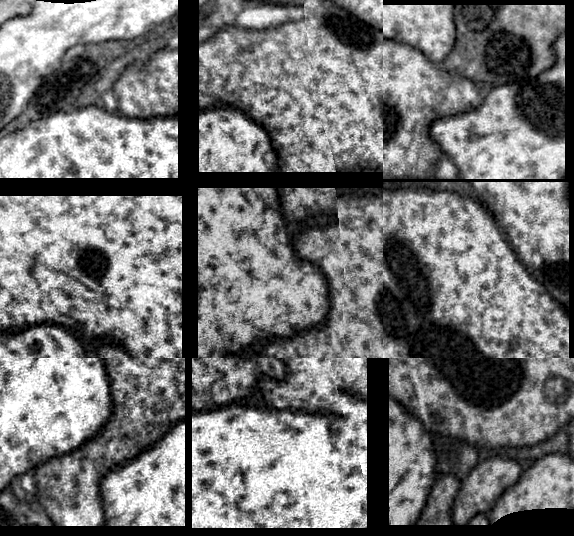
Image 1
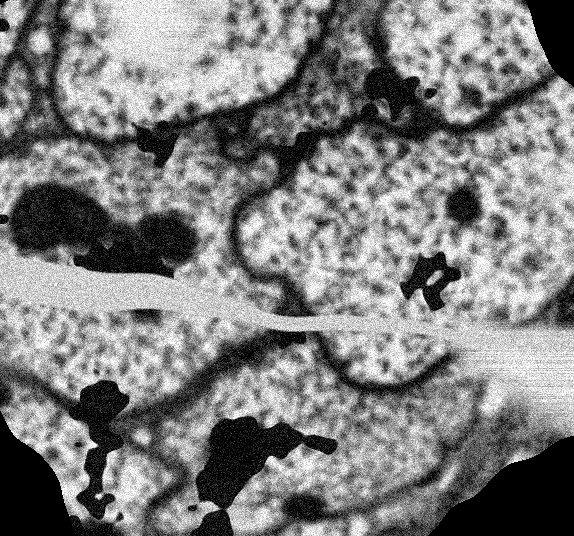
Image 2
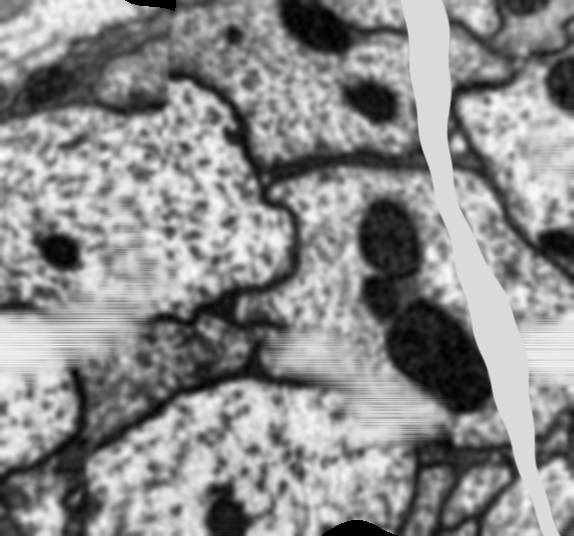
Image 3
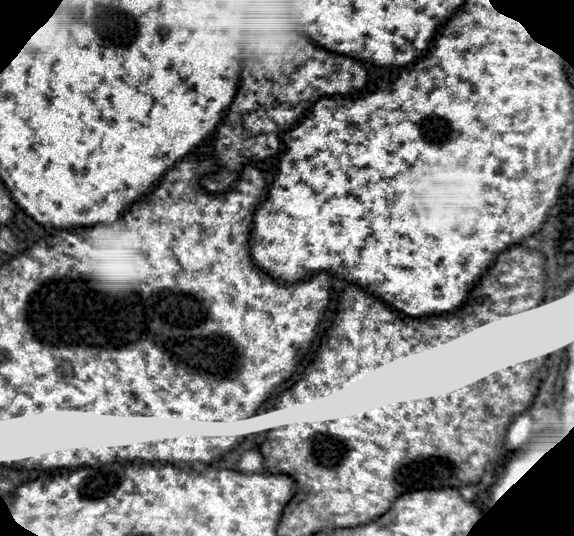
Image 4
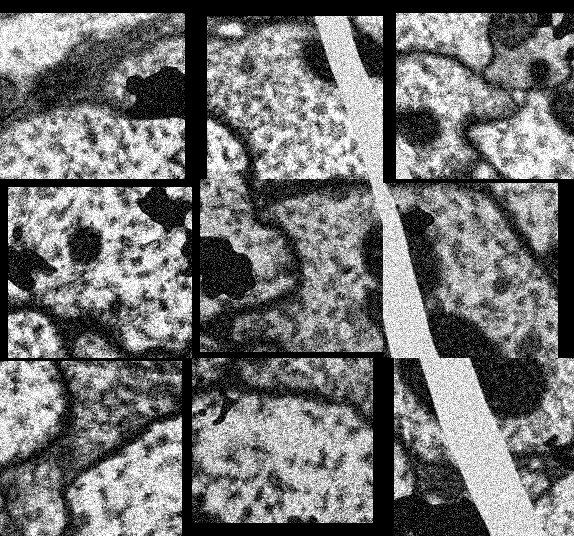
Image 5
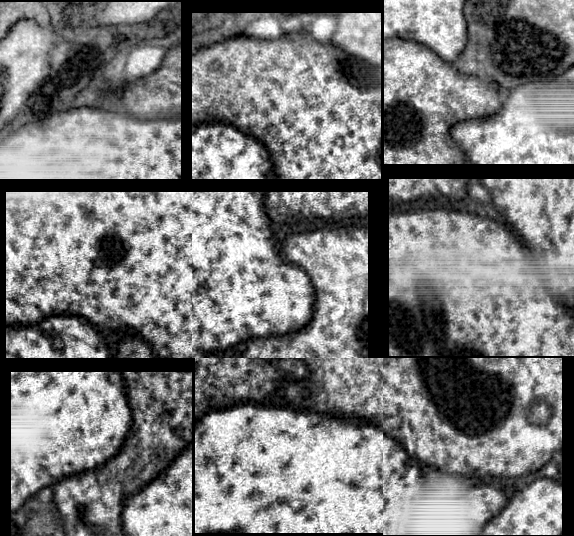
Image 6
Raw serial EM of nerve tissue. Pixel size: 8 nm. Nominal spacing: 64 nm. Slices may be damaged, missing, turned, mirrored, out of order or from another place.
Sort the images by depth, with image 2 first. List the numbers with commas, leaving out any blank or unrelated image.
2, 6, 1, 4, 5, 3

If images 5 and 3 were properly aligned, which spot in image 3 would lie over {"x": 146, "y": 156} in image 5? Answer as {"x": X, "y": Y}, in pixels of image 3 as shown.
{"x": 144, "y": 159}

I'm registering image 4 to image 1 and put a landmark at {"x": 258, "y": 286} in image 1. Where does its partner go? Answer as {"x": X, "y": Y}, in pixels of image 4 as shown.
{"x": 310, "y": 218}

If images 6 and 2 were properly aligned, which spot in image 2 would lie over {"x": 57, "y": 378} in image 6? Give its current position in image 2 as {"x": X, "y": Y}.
{"x": 465, "y": 67}

